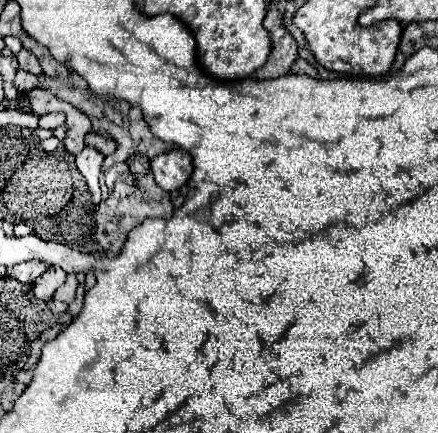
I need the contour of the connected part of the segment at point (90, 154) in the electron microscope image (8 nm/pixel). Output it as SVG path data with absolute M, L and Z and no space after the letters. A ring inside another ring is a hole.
M85 146L77 156L75 156L75 164L79 168L79 172L85 176L85 182L89 186L89 192L95 196L99 194L99 174L101 174L101 162L103 162L103 154L91 146Z

